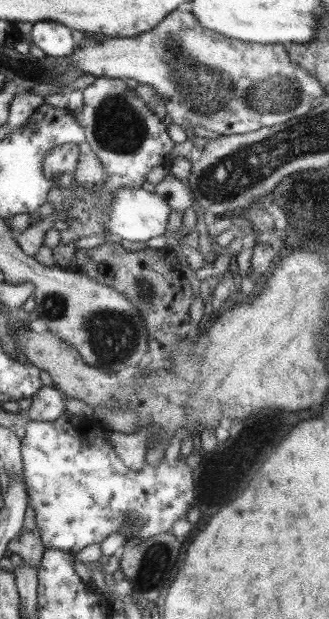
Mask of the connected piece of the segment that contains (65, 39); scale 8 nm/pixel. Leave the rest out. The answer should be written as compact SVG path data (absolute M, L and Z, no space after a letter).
M37 21L31 26L29 41L44 55L66 57L74 50L71 30L52 21Z

